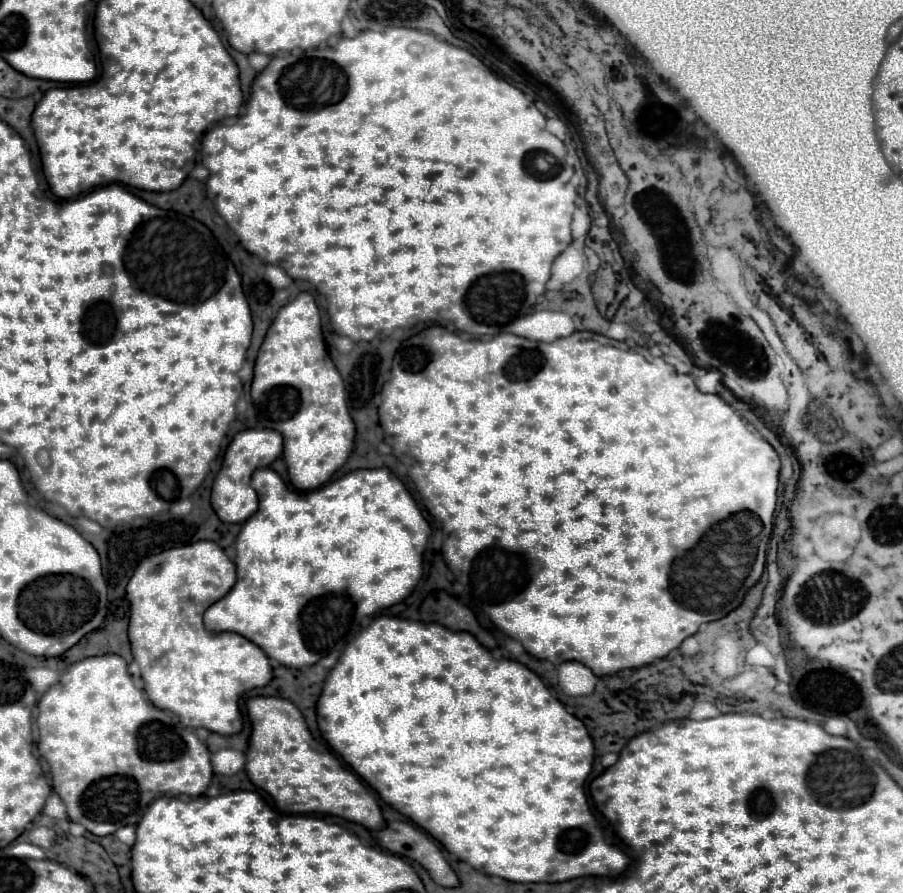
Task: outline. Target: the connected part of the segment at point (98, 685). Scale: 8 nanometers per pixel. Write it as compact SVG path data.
M105 654L105 656L93 656L93 658L83 658L75 664L71 664L67 668L65 674L61 674L59 682L53 684L39 700L37 704L37 728L39 728L39 742L37 742L37 750L41 754L41 758L49 764L51 768L51 784L53 784L53 790L59 794L59 798L63 800L65 808L67 808L67 816L71 822L79 822L81 826L85 826L91 834L95 836L107 836L107 834L113 834L117 828L121 826L127 826L127 824L133 824L141 818L141 814L145 812L145 808L161 794L173 794L173 796L179 796L179 794L185 794L185 796L201 796L211 778L213 778L213 772L211 772L211 762L209 762L209 750L207 746L193 734L189 732L187 728L183 728L177 720L175 714L171 712L165 712L165 710L159 710L155 708L145 696L143 692L133 684L133 678L127 674L127 662L117 656L117 654Z

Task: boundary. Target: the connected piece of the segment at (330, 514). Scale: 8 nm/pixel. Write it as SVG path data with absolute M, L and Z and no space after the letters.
M261 468L261 470L253 472L251 488L259 496L259 510L243 524L243 528L241 528L241 532L239 532L239 536L235 540L235 550L237 550L237 558L235 558L237 582L229 590L227 596L223 596L221 600L217 600L215 604L211 604L205 610L203 622L205 622L207 630L211 630L211 632L235 632L235 634L241 634L247 640L255 642L267 656L279 660L287 668L311 666L319 658L329 654L331 650L343 650L345 644L349 644L349 640L353 640L353 636L357 636L357 632L361 632L361 624L359 624L361 618L373 616L377 610L389 608L389 606L405 600L409 596L409 592L415 588L415 584L419 582L419 578L423 574L423 566L421 566L423 564L423 550L427 546L431 528L429 528L427 520L423 518L423 514L419 512L415 500L411 498L407 488L403 486L403 482L389 468L355 470L355 472L349 472L349 474L345 474L343 478L335 480L331 484L325 484L319 490L313 490L313 492L289 490L277 472L273 472L271 468Z

